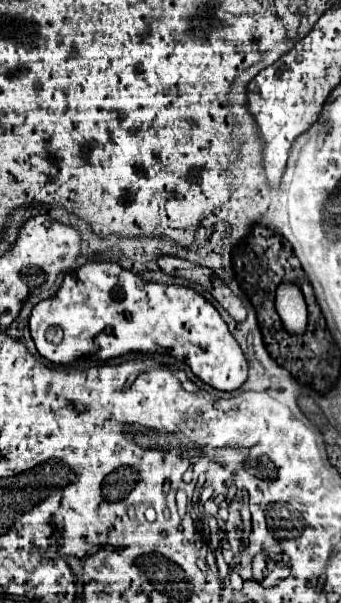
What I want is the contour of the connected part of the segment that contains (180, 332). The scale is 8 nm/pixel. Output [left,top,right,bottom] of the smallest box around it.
[30,263,248,391]

